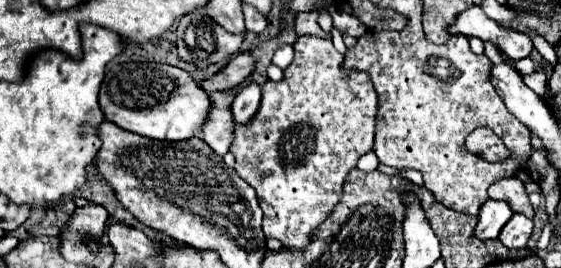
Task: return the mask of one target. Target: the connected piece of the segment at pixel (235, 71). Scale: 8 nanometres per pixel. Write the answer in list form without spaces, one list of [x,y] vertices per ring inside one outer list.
[[[236,53],[216,75],[212,75],[210,79],[198,81],[198,85],[206,91],[206,93],[214,93],[214,91],[228,91],[236,85],[242,85],[248,75],[254,69],[254,59],[250,53]]]

